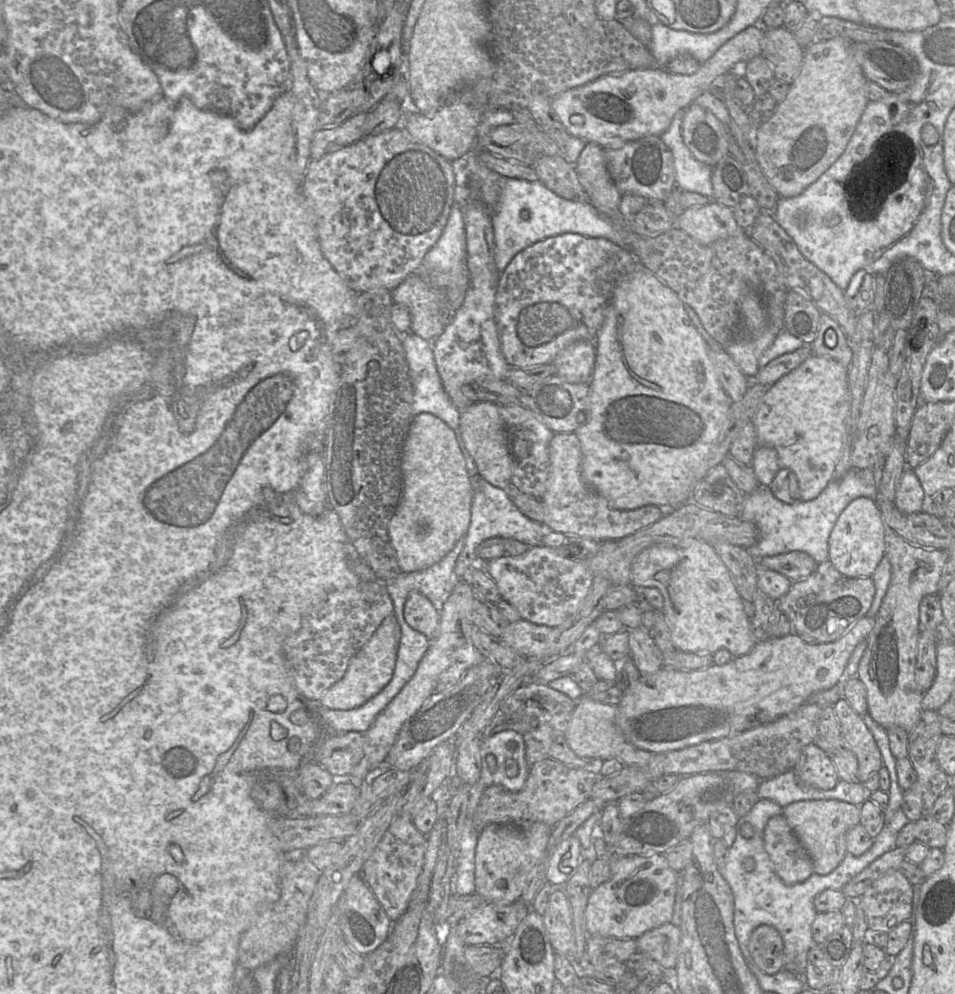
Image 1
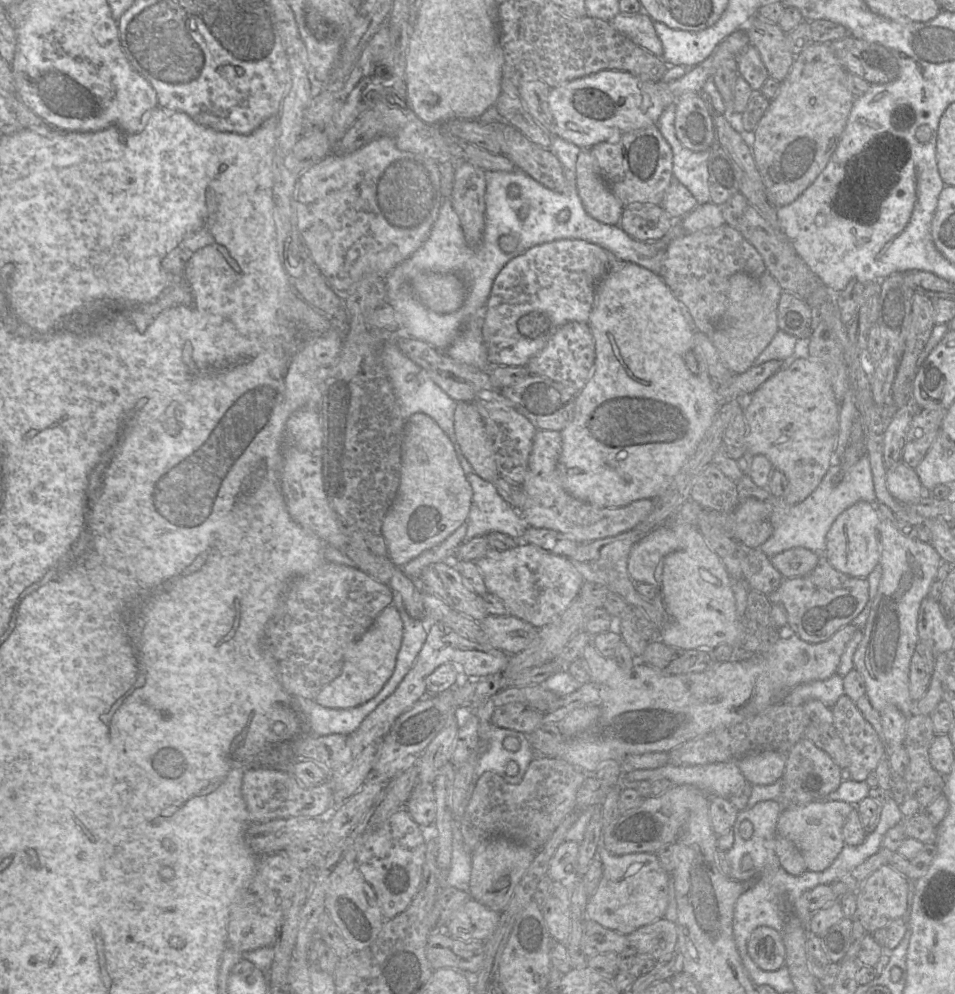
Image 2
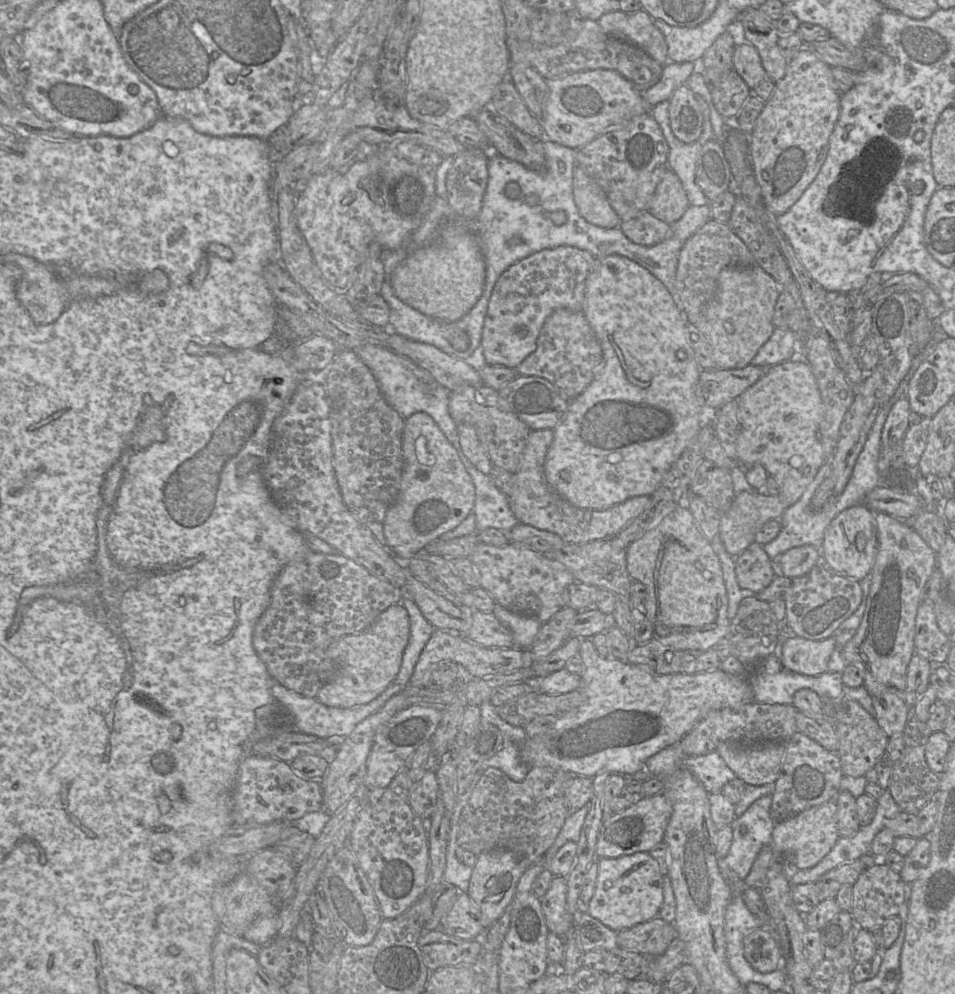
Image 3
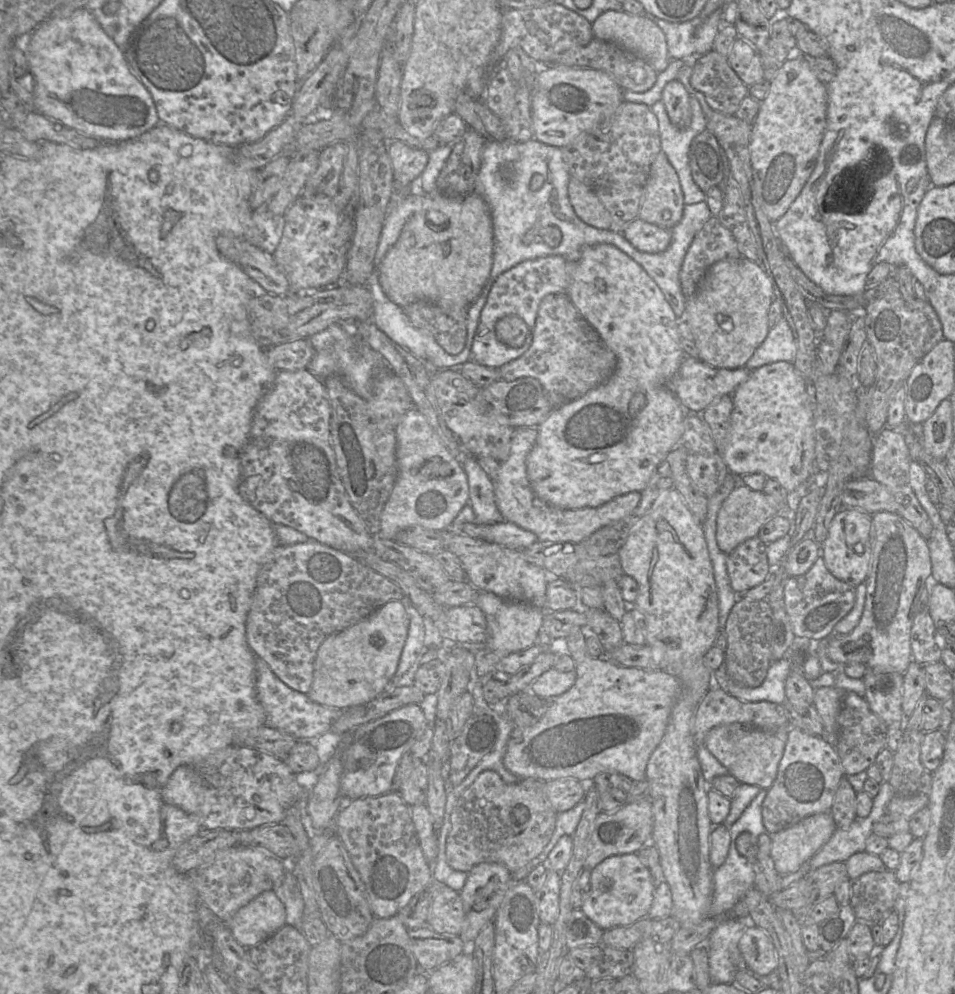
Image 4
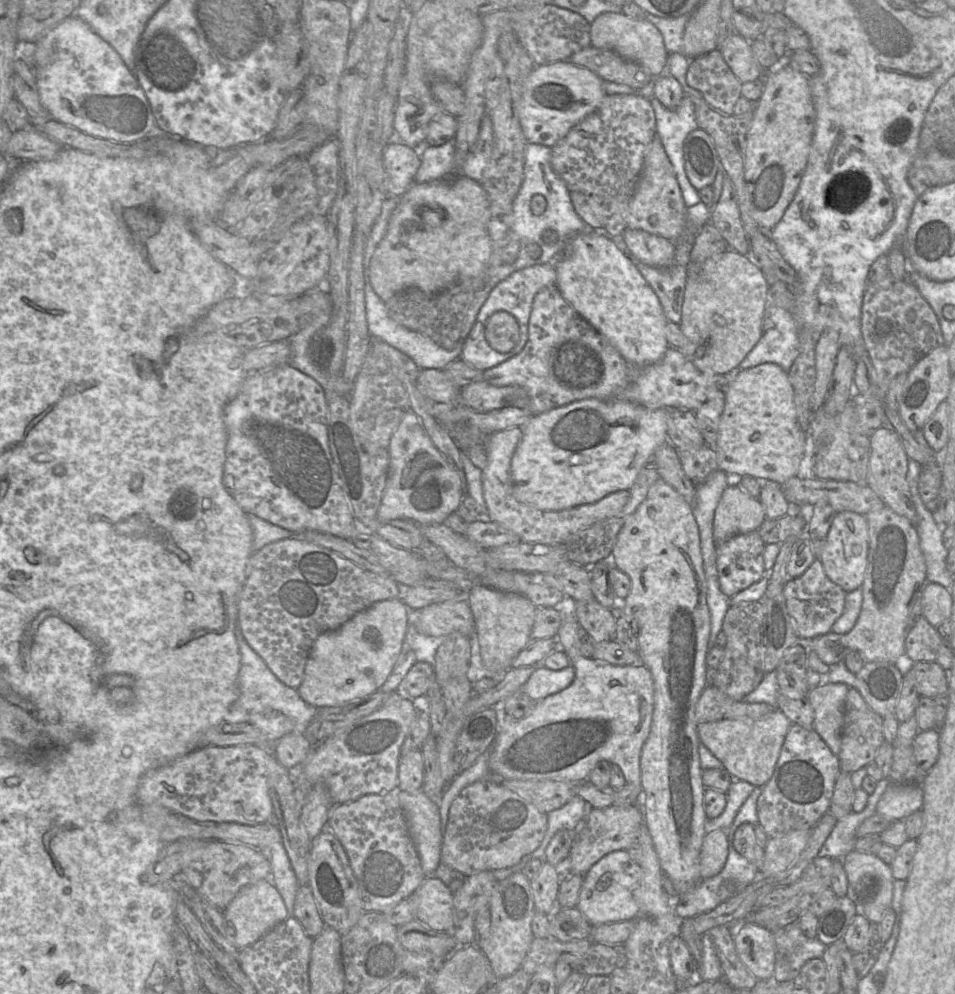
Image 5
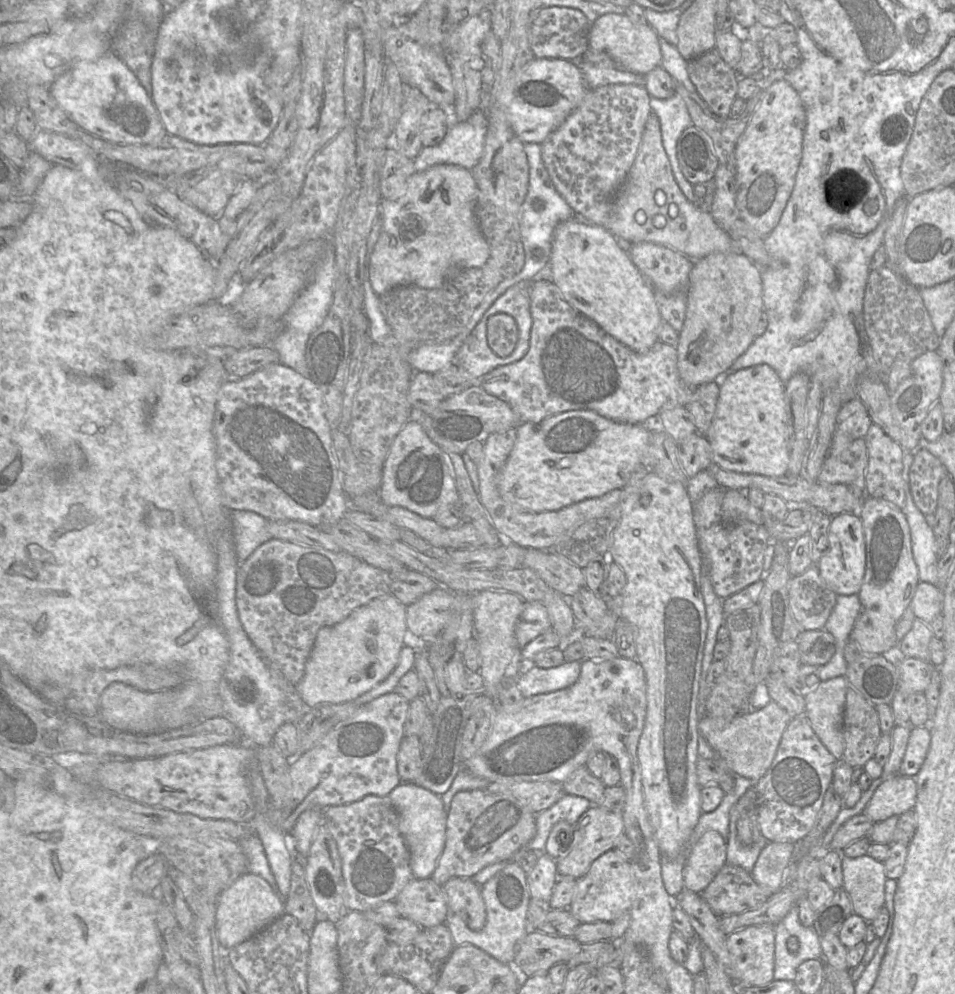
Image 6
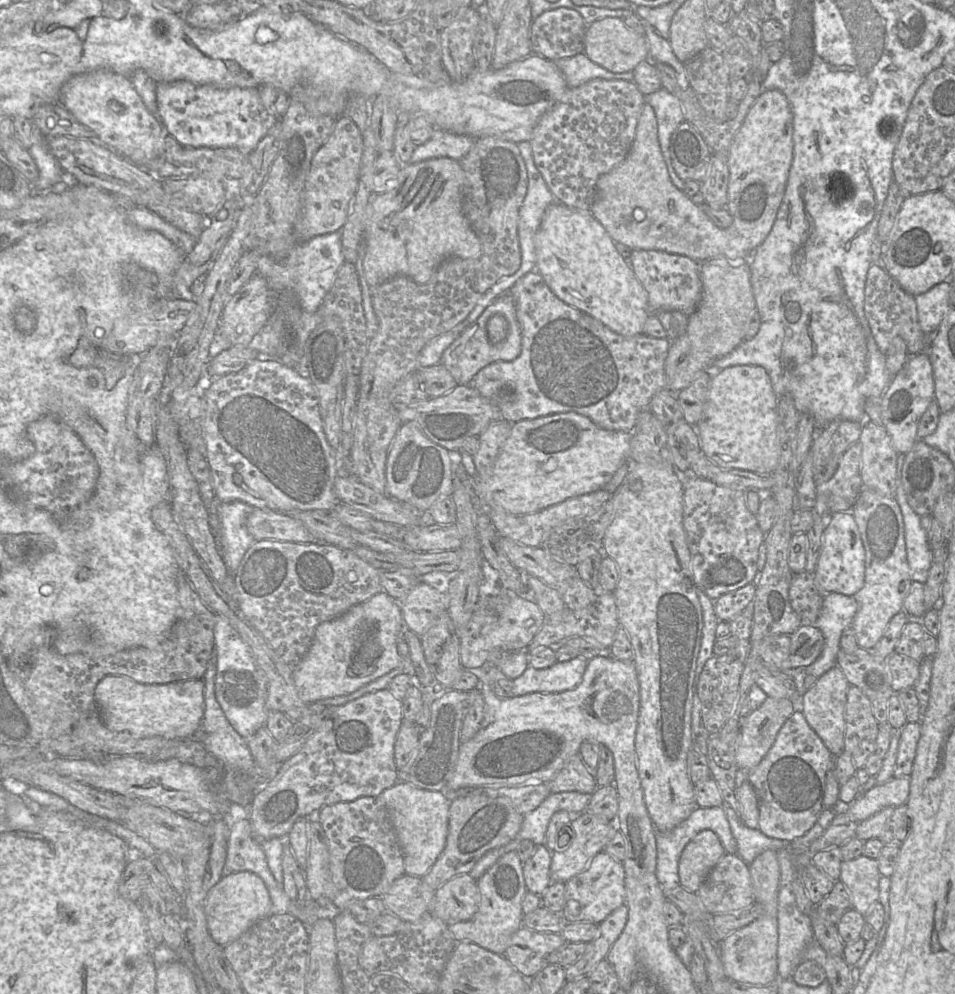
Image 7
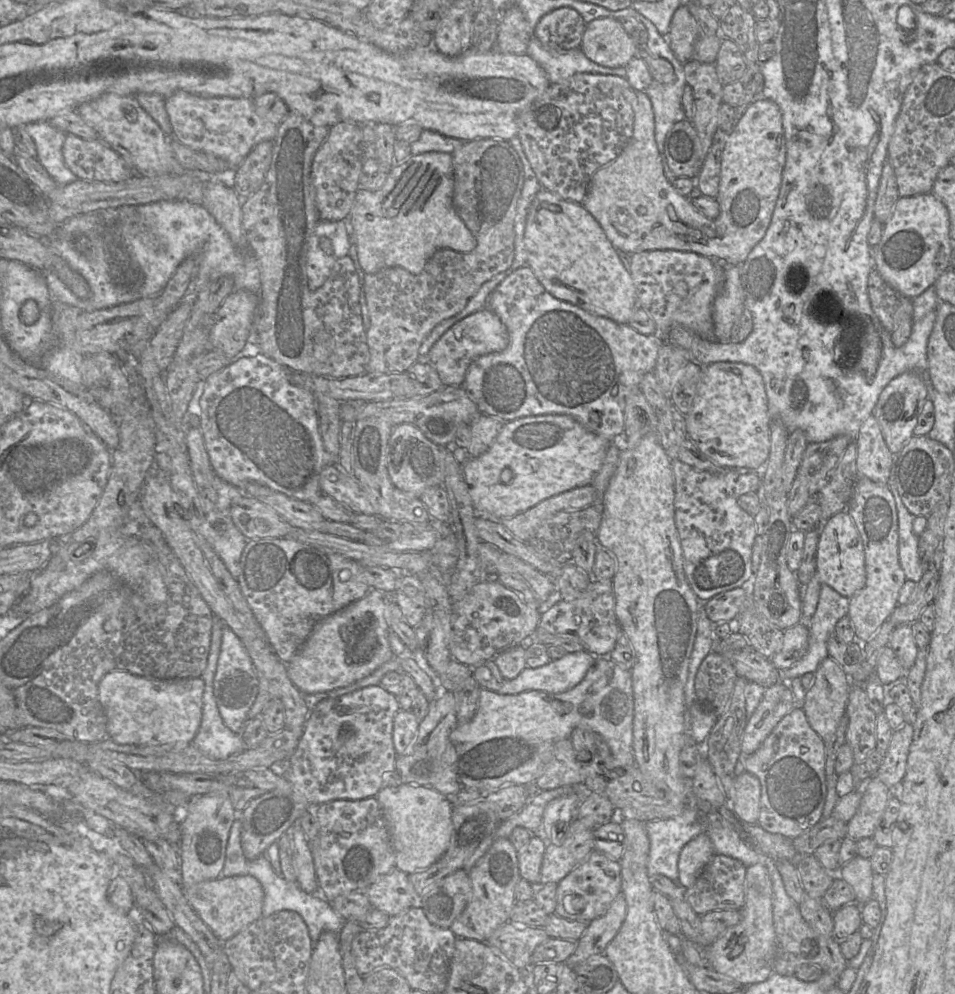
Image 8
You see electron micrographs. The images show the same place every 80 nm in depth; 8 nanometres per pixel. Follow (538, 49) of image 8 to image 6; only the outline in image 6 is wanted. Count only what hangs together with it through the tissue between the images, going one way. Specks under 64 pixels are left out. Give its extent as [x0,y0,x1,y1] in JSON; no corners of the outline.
[576,59,644,89]

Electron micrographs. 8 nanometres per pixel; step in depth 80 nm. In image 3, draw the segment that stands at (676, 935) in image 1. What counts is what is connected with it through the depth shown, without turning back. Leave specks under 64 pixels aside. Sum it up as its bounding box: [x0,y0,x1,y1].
[616,917,675,957]

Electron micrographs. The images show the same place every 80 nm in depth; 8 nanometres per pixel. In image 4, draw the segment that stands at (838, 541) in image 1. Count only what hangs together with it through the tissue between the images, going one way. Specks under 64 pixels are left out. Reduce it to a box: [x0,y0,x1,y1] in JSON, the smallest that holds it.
[820,508,872,587]

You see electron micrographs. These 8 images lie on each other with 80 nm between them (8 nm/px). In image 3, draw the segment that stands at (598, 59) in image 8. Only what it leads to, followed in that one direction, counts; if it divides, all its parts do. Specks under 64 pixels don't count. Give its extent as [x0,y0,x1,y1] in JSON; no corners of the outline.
[597,10,668,65]

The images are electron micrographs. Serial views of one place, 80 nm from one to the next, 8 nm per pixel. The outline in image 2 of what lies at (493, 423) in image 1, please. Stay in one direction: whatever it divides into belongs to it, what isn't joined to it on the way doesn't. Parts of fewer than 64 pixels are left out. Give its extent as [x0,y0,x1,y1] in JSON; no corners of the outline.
[454,402,499,482]

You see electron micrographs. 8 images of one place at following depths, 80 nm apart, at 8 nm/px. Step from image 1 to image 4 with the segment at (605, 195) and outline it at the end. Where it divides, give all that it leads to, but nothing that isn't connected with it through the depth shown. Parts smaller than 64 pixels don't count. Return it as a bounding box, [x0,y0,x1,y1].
[568,177,610,229]

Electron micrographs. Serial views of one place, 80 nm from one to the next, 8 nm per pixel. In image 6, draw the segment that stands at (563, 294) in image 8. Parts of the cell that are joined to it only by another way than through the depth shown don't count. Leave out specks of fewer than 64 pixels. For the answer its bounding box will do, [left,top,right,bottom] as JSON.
[549,215,662,353]

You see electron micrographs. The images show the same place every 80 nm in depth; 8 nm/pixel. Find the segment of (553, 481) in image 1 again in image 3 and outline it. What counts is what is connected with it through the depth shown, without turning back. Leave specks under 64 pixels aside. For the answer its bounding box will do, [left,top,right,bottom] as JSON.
[508,429,648,543]

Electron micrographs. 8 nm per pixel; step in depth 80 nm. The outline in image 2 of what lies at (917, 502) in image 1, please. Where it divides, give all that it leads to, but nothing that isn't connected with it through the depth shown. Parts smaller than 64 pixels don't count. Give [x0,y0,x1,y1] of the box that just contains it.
[886,462,931,505]

